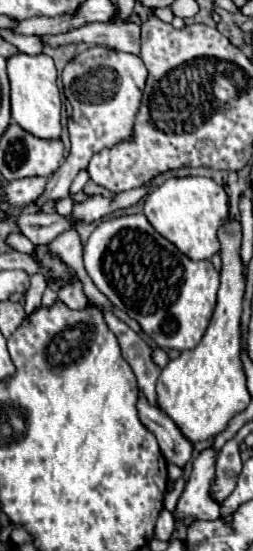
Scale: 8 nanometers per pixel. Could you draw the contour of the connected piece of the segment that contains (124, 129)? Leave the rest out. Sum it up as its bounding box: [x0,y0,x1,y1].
[39,46,147,202]

